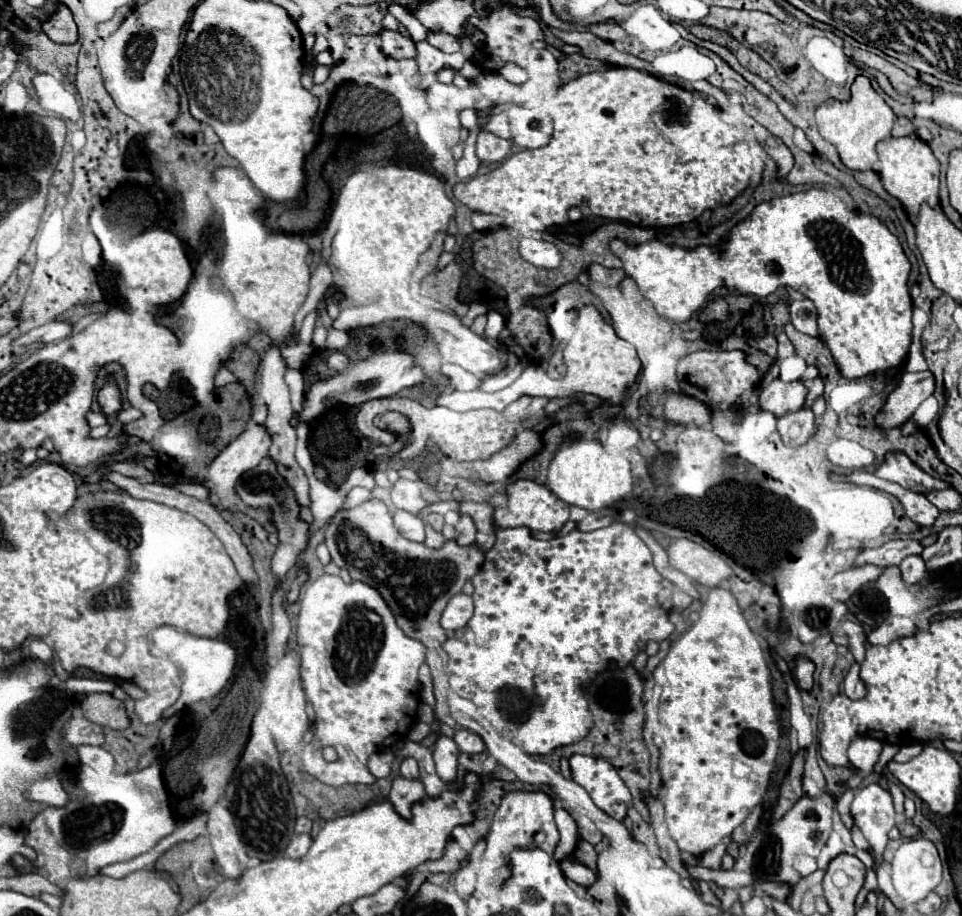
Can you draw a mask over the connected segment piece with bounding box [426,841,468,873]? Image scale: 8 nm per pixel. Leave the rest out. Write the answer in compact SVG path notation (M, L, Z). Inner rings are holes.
M450 841L446 845L446 851L444 851L442 859L426 861L426 865L432 873L456 873L464 865L466 859L468 859L468 853L456 841Z

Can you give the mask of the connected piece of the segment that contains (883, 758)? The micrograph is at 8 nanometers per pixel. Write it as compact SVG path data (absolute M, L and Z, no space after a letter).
M888 742L883 743L883 750L874 766L874 772L878 773L878 764L887 764L890 760L892 760L894 755L898 752L899 748L900 747L895 744L890 744Z

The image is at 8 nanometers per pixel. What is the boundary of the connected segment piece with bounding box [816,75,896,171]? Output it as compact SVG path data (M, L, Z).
M858 75L850 87L850 99L838 101L828 99L816 109L816 123L820 129L820 135L830 141L842 159L842 163L850 169L872 169L878 161L876 155L876 143L890 135L892 125L896 121L894 111L888 107L888 103L872 89L870 79L866 75Z

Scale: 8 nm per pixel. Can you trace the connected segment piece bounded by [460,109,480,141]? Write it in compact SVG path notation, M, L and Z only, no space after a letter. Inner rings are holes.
M464 109L462 113L460 113L460 121L462 121L462 127L466 127L468 131L470 131L470 137L472 137L472 141L476 139L476 133L480 131L478 129L478 125L476 125L476 111L474 109Z

